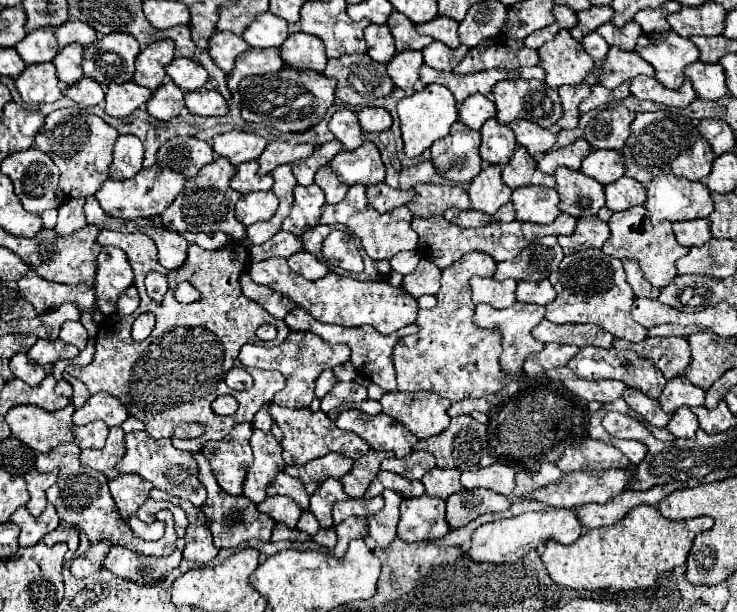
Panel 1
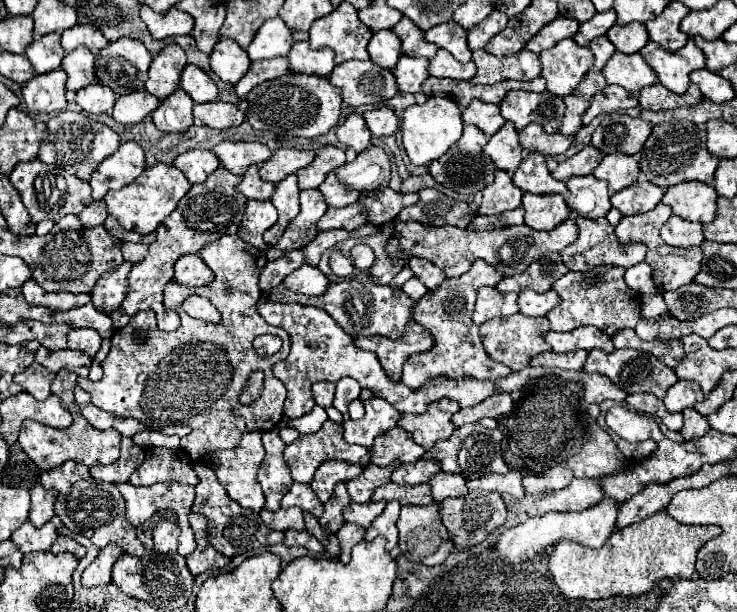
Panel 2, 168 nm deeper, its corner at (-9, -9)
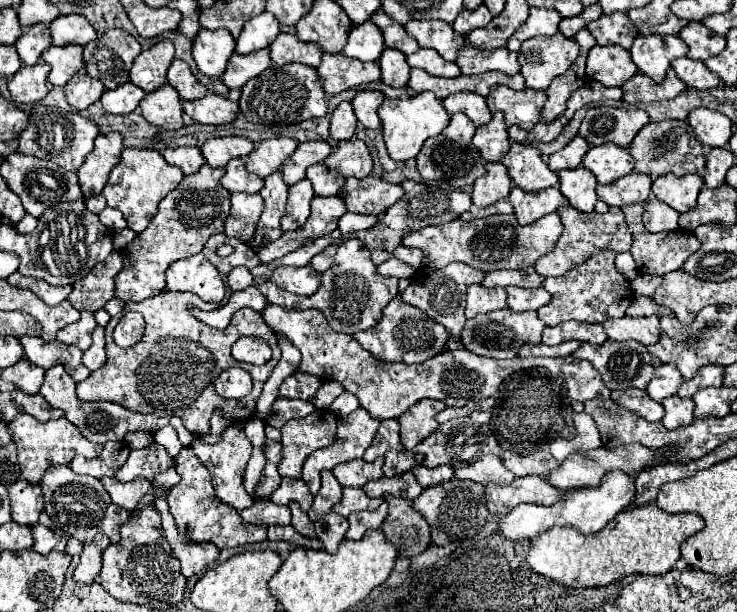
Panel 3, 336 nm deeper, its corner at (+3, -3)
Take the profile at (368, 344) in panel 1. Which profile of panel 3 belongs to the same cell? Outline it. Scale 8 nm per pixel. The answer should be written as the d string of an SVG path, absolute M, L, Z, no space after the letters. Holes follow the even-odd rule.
M394 297L382 311L382 319L366 329L354 335L354 339L366 349L370 351L376 359L392 363L392 361L400 361L400 363L422 363L426 359L436 357L438 353L444 351L444 345L448 341L450 333L446 331L444 325L436 323L432 317L428 317L424 311L420 311L418 307L406 305L400 297Z

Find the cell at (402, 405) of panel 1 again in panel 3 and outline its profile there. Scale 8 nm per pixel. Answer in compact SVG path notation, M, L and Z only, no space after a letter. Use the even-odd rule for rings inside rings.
M422 399L422 401L416 401L404 415L398 417L398 423L402 425L400 441L402 441L404 449L412 451L420 441L424 441L430 433L436 431L436 427L438 427L436 415L444 407L446 407L444 401Z

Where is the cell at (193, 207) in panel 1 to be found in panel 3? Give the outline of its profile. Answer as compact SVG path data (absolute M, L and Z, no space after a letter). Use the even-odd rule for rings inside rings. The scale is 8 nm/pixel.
M202 165L198 173L188 175L180 185L170 191L158 207L154 221L146 231L138 233L132 243L128 243L120 255L124 261L122 271L116 275L116 297L124 303L138 303L164 291L164 271L178 259L192 257L200 253L210 235L224 231L224 217L230 213L230 193L220 185L224 169L212 169Z

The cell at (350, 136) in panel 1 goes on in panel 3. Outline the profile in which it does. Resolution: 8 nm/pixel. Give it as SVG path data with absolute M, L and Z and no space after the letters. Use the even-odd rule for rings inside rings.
M348 101L340 103L336 107L336 111L332 113L332 119L330 119L330 135L336 139L336 141L342 141L342 139L350 139L354 137L356 133L356 115L352 111L352 105Z

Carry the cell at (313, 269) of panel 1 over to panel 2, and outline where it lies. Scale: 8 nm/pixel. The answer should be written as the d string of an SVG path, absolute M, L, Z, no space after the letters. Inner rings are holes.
M302 265L298 269L294 269L286 279L284 279L286 287L290 287L296 293L304 293L304 295L322 295L330 281L324 273L318 271L318 267L312 265Z

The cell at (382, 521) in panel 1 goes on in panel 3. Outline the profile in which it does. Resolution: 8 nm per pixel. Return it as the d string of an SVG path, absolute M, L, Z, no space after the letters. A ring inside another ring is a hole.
M386 501L378 509L374 509L374 511L352 513L348 517L350 527L346 531L346 539L362 539L368 529L380 529L380 525L382 525L386 515L388 515L388 503Z

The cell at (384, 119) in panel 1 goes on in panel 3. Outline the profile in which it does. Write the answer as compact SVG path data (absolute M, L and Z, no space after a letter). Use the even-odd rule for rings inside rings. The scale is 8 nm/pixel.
M358 91L356 97L352 99L354 113L366 129L380 127L380 119L378 119L376 109L380 107L382 101L384 101L384 93L380 93L380 91Z

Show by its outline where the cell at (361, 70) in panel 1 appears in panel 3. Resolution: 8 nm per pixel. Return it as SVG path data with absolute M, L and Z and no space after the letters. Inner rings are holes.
M326 53L316 71L328 97L338 95L350 87L380 79L378 63L364 63L340 53Z

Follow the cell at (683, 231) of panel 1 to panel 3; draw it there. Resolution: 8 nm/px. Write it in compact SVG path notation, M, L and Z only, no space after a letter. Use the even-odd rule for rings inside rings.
M650 197L646 201L646 211L642 215L642 223L646 231L660 233L660 231L674 231L678 229L678 213L672 211L666 203Z

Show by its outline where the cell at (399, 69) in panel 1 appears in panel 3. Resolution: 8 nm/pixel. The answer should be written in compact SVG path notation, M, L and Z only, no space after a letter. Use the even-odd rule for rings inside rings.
M384 49L378 65L380 65L382 81L386 85L390 85L390 87L406 87L408 85L410 65L406 63L404 53L400 53L398 49Z

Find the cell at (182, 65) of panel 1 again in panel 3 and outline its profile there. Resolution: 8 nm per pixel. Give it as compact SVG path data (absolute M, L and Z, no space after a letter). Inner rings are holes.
M174 59L168 67L168 83L178 91L180 99L184 101L200 99L206 95L206 87L192 75L188 65L184 65L184 61L180 59Z

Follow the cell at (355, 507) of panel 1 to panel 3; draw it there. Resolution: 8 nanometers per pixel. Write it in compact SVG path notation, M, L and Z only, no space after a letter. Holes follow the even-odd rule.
M346 487L342 493L340 503L334 505L334 511L348 517L350 513L356 511L364 511L364 509L376 509L384 499L372 499L364 493L364 489L356 489L356 487Z

